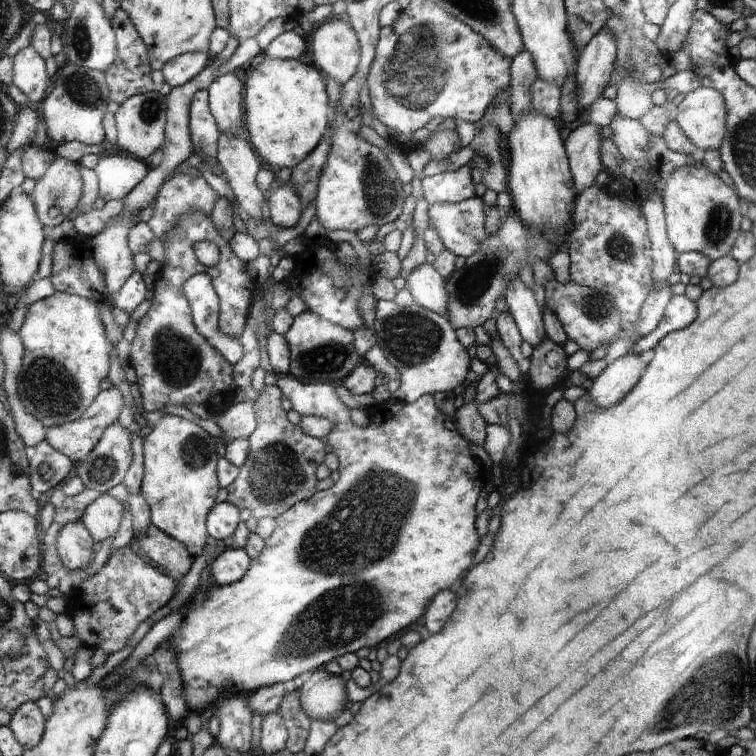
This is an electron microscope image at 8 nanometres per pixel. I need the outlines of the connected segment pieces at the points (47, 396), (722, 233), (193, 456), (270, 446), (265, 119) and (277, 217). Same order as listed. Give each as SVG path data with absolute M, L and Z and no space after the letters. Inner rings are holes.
M52 290L47 299L40 300L29 308L20 333L27 347L24 368L20 373L20 398L28 408L28 412L32 412L32 416L44 422L47 428L79 419L95 402L100 392L98 386L108 376L108 364L110 364L110 358L108 358L110 344L94 302L87 298L80 298L74 293Z
M701 158L668 176L662 190L662 202L667 235L678 255L694 251L705 254L713 261L730 254L740 235L740 202Z
M169 410L169 414L159 420L153 427L152 432L146 437L143 444L144 475L141 483L141 493L148 501L150 508L150 522L160 528L162 532L170 535L174 540L186 546L192 562L195 562L202 554L206 546L206 526L204 520L210 514L212 506L216 504L216 447L218 440L214 440L206 430L200 428L200 421L192 417L184 410Z
M264 386L256 399L256 430L247 438L249 451L239 474L228 486L227 501L240 510L249 509L254 518L278 518L299 501L316 494L316 466L326 454L322 439L308 435L300 425L286 420L286 411L280 408L280 387Z
M268 56L254 69L243 90L245 137L270 166L298 167L322 142L328 128L326 82L312 66Z
M290 186L276 188L268 199L270 207L270 220L281 228L291 228L300 221L303 207L295 189Z

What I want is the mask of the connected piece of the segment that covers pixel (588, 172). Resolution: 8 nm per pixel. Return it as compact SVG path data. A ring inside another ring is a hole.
M584 123L570 131L567 140L568 156L571 158L572 176L580 192L595 184L596 176L602 171L600 127Z

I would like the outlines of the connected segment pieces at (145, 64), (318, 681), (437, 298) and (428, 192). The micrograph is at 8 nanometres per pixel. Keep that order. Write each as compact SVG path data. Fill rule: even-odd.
M118 8L114 16L112 16L113 26L116 30L116 58L115 62L105 72L106 84L110 90L108 94L109 102L122 104L128 98L137 94L146 94L146 92L158 91L161 84L155 84L150 77L153 71L148 56L148 48L142 40L138 30L132 20L124 10Z
M326 669L312 673L298 689L302 708L311 720L330 722L342 714L348 701L346 682L341 675L334 675Z
M427 262L414 268L406 279L406 288L414 302L446 317L445 280Z
M469 168L443 172L434 176L421 174L423 196L429 206L432 204L458 204L475 195L475 184Z

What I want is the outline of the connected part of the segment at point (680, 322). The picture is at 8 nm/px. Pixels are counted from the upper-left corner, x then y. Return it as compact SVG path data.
M672 295L672 300L668 302L658 326L650 334L634 342L629 353L641 355L646 350L654 348L666 334L692 324L696 317L697 303L692 302L686 295Z

